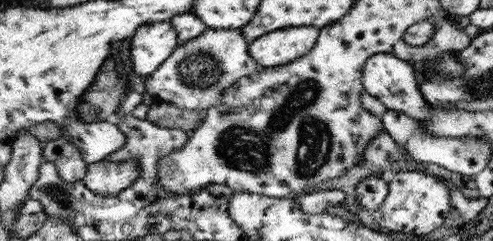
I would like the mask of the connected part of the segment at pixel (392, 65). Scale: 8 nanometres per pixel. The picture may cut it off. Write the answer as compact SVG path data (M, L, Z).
M374 54L364 64L364 88L366 92L374 98L382 101L388 110L396 110L410 116L416 120L424 119L430 108L426 106L427 102L424 100L423 95L416 82L414 75L414 68L408 61L402 61L393 56L392 54Z

